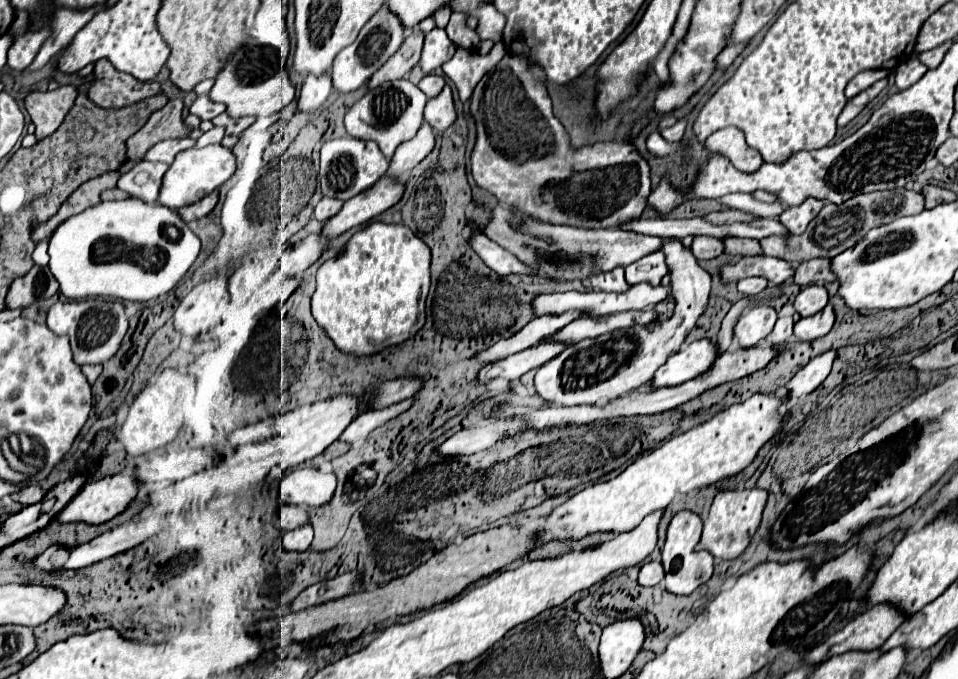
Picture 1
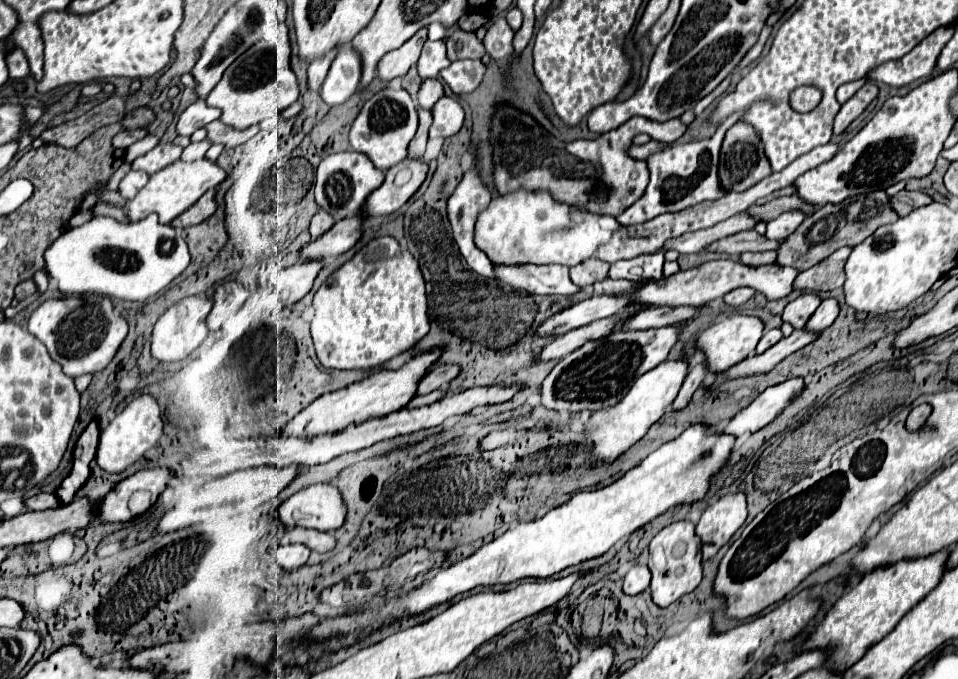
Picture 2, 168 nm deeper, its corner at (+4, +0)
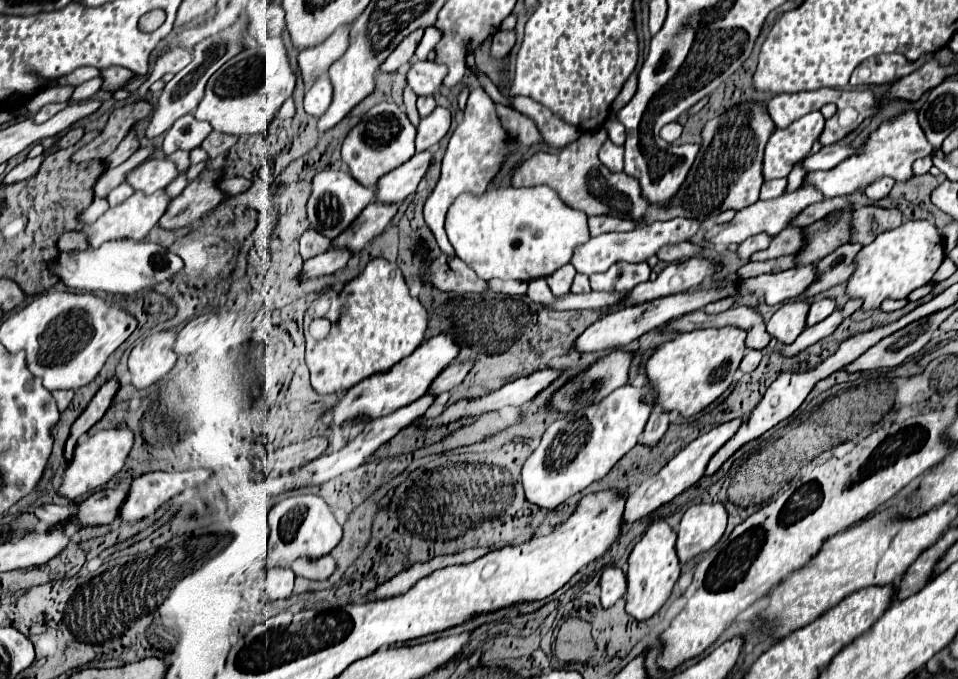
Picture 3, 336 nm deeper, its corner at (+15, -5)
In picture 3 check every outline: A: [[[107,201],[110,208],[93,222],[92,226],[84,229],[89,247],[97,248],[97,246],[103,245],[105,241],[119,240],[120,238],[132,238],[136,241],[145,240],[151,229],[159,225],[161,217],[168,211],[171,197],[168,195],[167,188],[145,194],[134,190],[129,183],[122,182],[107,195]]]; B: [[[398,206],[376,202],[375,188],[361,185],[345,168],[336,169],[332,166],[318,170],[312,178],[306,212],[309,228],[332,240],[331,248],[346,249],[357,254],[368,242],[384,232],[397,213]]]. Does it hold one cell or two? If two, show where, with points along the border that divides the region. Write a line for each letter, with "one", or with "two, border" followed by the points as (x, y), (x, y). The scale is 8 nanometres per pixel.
A: two, border (135, 192), (122, 202), (110, 208)
B: two, border (374, 200), (354, 220), (333, 240)

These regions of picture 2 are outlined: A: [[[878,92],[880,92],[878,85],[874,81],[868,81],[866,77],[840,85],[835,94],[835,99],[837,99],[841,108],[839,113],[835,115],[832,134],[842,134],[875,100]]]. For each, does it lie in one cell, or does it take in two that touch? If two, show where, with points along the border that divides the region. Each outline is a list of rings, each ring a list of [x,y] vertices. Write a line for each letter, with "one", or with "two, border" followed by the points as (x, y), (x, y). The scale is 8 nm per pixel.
A: two, border (867, 81), (853, 94), (841, 105)

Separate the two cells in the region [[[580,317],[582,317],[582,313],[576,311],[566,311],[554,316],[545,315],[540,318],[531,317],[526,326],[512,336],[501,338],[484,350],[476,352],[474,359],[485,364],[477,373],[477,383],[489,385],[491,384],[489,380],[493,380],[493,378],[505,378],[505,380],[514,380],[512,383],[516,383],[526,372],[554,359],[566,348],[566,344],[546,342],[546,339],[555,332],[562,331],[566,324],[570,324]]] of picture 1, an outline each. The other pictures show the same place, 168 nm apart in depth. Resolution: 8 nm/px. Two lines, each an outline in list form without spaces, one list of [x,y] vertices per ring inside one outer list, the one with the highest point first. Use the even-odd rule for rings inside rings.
[[[566,311],[554,316],[545,315],[540,318],[531,317],[524,328],[512,336],[501,338],[484,350],[476,352],[474,359],[484,364],[502,360],[502,358],[507,358],[546,341],[555,332],[562,331],[566,324],[570,324],[580,317],[582,317],[582,313],[576,311]]]
[[[542,341],[534,347],[502,358],[502,360],[486,363],[478,371],[476,381],[478,384],[489,385],[491,384],[489,380],[493,378],[505,378],[505,380],[514,380],[512,383],[516,383],[526,372],[554,359],[565,348],[566,344]]]

